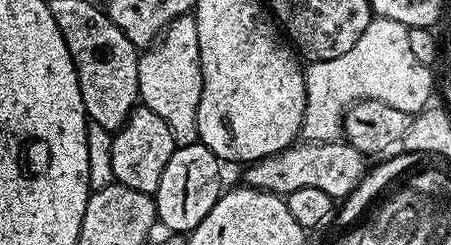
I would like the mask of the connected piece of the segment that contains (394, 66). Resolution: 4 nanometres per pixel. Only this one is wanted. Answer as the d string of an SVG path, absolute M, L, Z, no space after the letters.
M371 18L368 29L341 57L332 57L332 61L311 63L305 68L306 108L301 134L312 143L332 143L342 135L342 117L347 107L359 99L375 99L384 105L392 105L392 109L400 109L407 113L417 113L431 102L430 94L434 91L434 79L430 76L431 68L425 63L416 61L412 53L412 45L408 45L408 28L400 21Z

